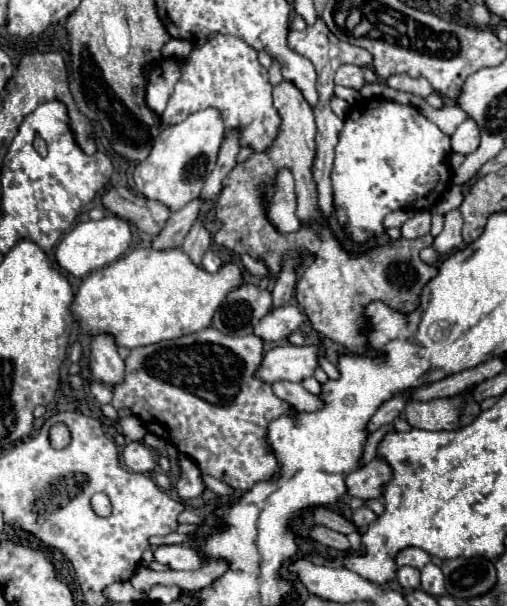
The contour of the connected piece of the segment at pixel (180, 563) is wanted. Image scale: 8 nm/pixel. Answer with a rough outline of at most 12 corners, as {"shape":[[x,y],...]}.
{"shape":[[158,546],[154,560],[172,570],[206,564],[192,546]]}

